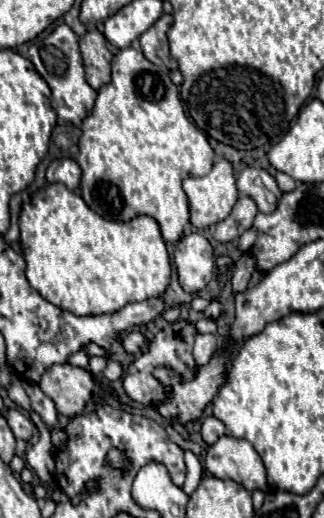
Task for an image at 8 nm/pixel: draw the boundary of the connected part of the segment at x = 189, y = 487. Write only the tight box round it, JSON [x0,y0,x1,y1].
[184,449,202,495]

